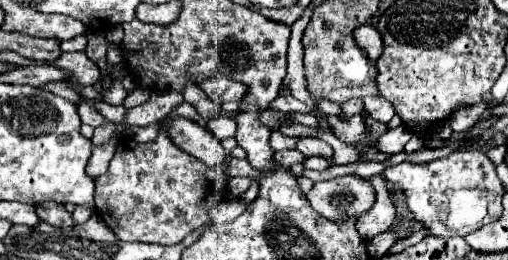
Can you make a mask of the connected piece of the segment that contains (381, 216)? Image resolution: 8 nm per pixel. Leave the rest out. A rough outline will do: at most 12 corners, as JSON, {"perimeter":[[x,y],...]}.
{"perimeter":[[382,176],[370,178],[374,206],[356,220],[362,240],[386,232],[396,220],[396,208]]}

